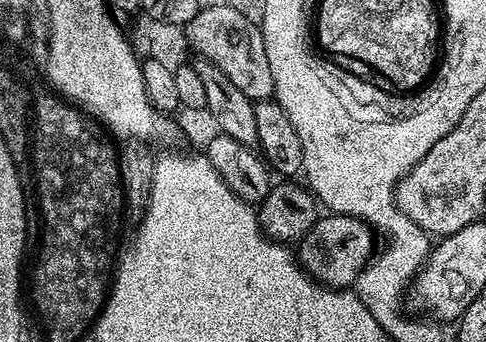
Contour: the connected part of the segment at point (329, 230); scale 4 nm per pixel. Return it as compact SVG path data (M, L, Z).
M326 214L320 216L303 237L297 249L297 259L303 269L327 288L350 288L367 267L373 251L374 232L353 216Z

